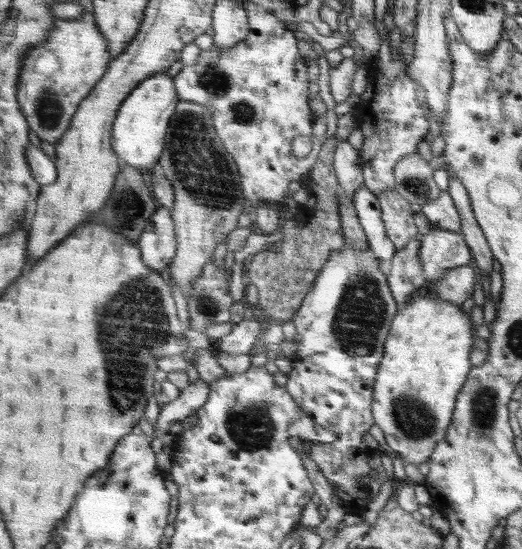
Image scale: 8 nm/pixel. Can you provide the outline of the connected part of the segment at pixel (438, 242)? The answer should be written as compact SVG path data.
M433 227L420 237L419 257L425 274L425 287L431 291L436 279L440 279L446 269L471 265L471 254L461 233L447 228Z

